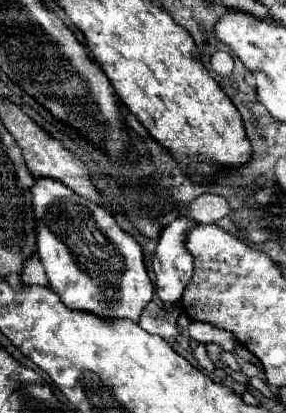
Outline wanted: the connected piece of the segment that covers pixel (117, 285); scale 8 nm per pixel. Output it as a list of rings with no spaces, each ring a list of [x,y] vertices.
[[[37,178],[29,192],[37,222],[35,246],[49,286],[69,308],[137,322],[143,306],[153,298],[153,282],[143,262],[141,244],[119,228],[111,212],[87,202],[63,182]]]

